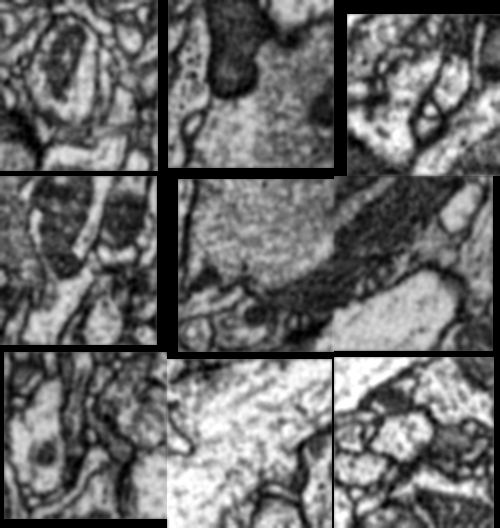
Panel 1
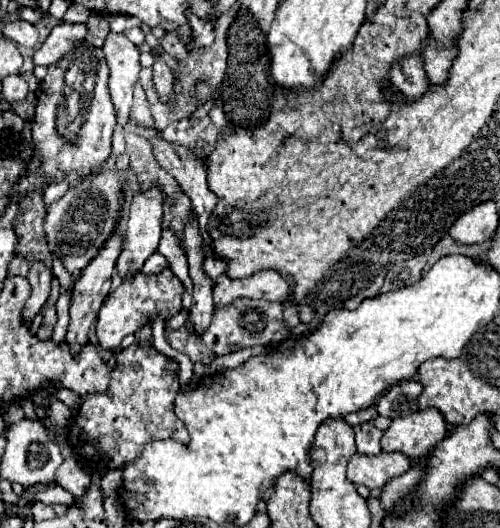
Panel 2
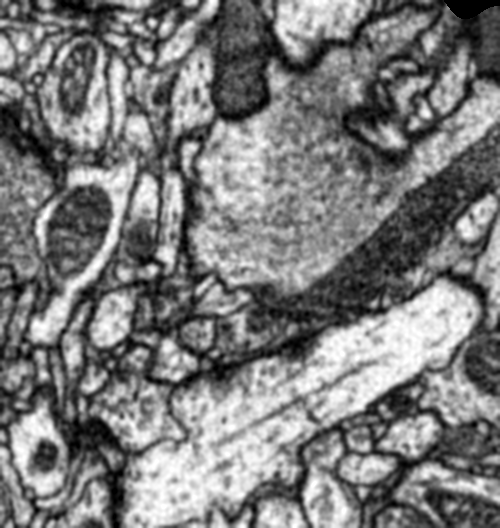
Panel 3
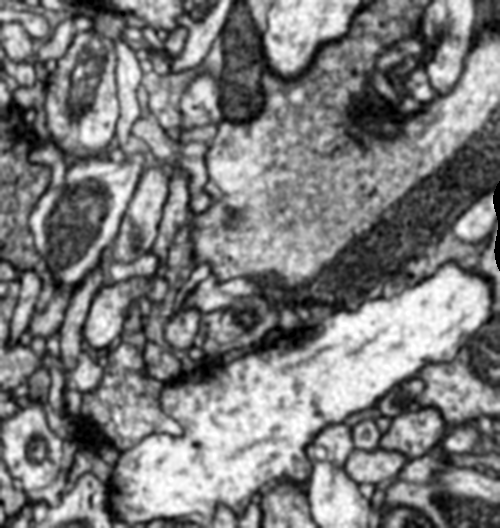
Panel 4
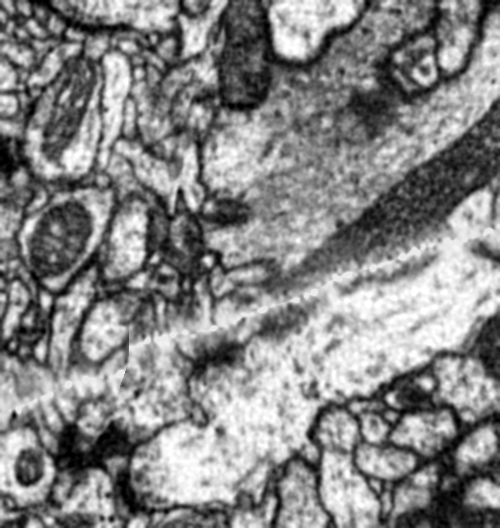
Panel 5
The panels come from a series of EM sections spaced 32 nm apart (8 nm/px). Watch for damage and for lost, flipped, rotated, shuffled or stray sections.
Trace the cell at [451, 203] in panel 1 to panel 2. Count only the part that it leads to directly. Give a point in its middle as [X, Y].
[478, 226]

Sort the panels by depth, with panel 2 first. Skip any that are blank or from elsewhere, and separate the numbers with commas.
2, 5, 4, 3, 1

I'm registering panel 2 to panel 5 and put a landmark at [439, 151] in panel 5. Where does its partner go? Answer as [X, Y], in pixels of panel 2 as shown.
[439, 166]

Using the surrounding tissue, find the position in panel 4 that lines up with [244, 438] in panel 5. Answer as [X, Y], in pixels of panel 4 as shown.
[226, 453]

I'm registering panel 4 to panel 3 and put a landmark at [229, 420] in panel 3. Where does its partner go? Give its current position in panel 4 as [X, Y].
[225, 417]

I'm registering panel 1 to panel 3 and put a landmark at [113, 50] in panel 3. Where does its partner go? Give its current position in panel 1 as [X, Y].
[102, 37]

